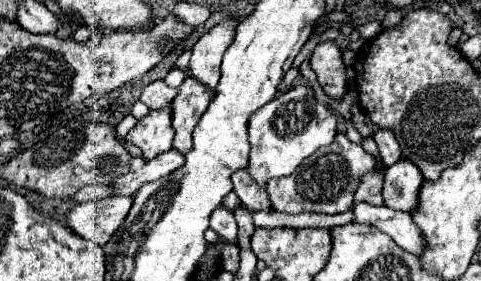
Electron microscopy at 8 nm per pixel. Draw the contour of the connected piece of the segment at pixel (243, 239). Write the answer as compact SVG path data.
M240 205L234 209L234 217L238 223L238 245L240 249L248 249L250 247L250 237L254 231L254 221L252 221L254 211L248 209L246 205Z

